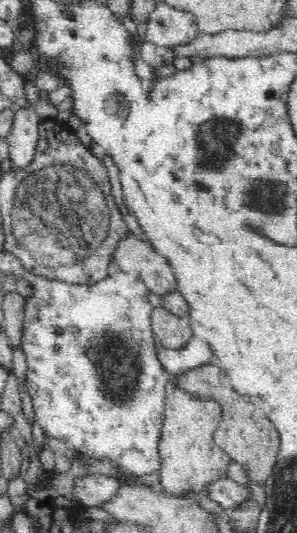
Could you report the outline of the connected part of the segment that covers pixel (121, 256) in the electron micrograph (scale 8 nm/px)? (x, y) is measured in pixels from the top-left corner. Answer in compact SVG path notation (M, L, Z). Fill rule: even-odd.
M120 241L119 249L116 249L115 261L119 269L128 269L128 272L136 274L147 283L150 291L165 296L172 292L178 292L178 279L170 265L170 261L160 253L154 252L152 247L144 247L148 243L136 243Z

